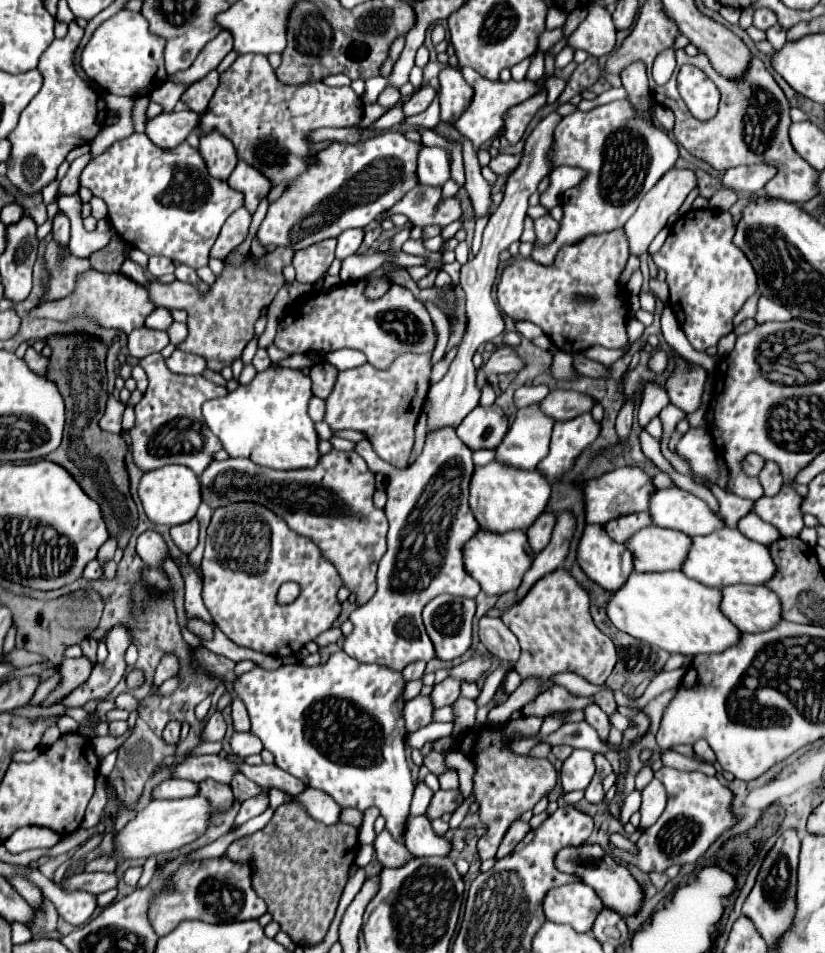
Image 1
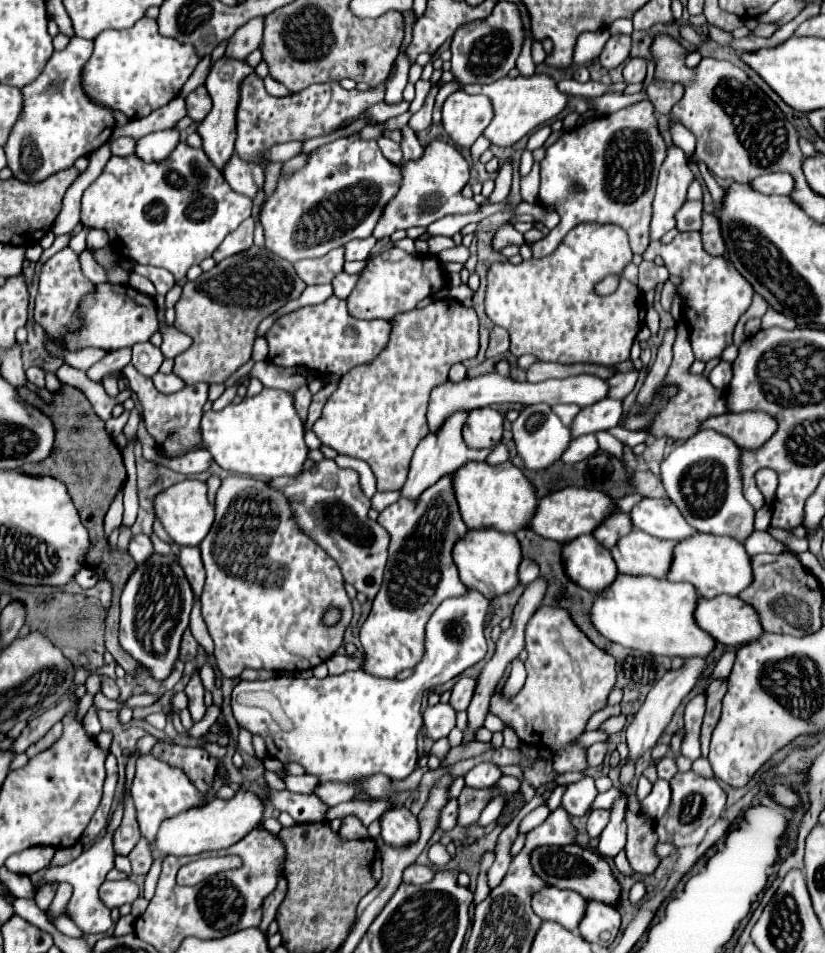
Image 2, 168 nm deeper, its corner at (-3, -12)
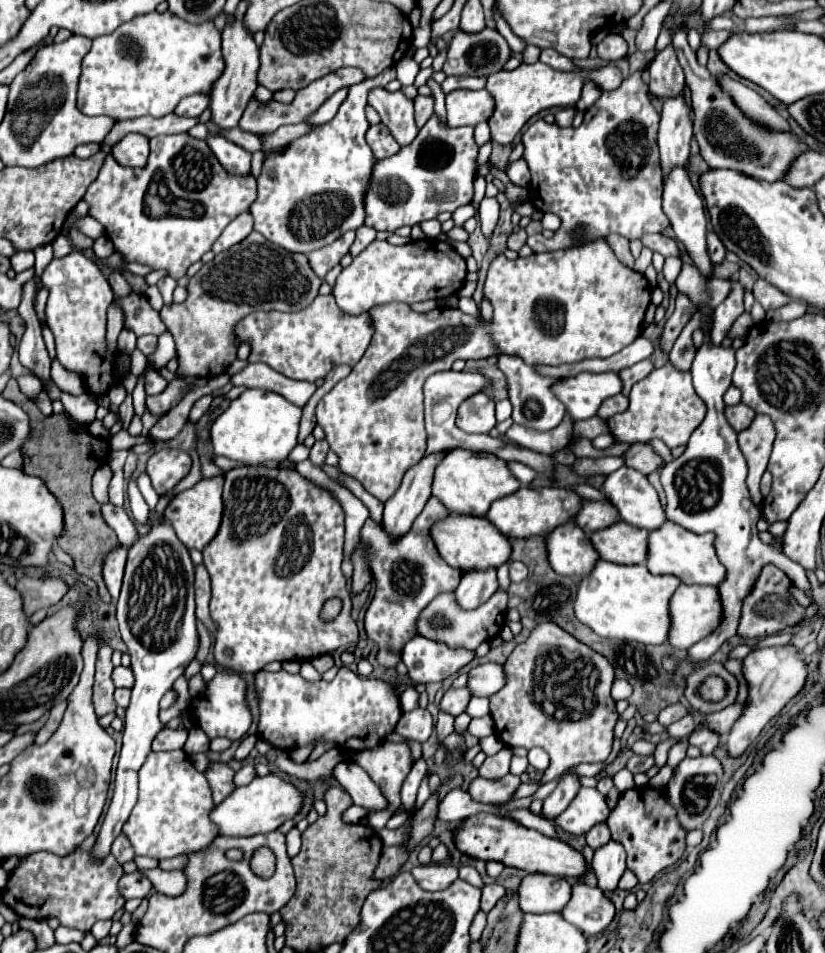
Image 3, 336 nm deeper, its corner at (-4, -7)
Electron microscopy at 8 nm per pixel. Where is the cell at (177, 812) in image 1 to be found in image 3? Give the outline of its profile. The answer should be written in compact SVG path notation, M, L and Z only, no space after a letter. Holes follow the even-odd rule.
M278 775L256 777L252 783L238 787L220 805L216 805L214 811L210 813L210 819L220 829L220 835L250 837L258 833L276 831L284 821L294 819L302 809L302 799L304 799L302 791Z

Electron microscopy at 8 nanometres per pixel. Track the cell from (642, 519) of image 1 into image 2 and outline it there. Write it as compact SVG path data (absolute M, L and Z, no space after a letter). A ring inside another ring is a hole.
M615 512L613 516L609 516L597 530L595 530L595 538L599 544L603 544L605 548L611 548L613 544L617 544L619 538L627 536L633 530L631 518L629 514L623 512Z

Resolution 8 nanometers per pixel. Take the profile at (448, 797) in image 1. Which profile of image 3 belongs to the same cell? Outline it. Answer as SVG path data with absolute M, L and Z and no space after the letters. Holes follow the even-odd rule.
M506 775L506 777L500 777L500 779L482 779L482 777L476 777L470 787L468 787L468 793L472 795L472 799L480 801L480 803L508 803L512 801L518 785L520 785L520 777L516 775Z

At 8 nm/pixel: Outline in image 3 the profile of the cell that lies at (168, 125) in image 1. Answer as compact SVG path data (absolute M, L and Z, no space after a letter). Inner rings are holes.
M130 133L126 135L122 141L118 141L110 155L124 167L144 167L146 159L148 159L150 147L148 147L148 137L138 135L138 133Z

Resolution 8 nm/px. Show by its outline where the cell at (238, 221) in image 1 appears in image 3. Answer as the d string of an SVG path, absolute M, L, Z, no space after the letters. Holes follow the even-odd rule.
M244 213L244 215L238 215L224 231L222 235L216 239L216 243L212 245L212 251L214 253L222 253L224 249L240 243L248 233L252 233L252 225L254 225L254 219L250 213Z

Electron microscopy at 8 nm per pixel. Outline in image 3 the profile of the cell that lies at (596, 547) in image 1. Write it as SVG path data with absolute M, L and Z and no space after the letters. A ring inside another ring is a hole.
M574 521L562 523L560 527L556 527L556 531L552 531L552 535L546 535L546 545L548 545L548 563L558 575L570 575L570 577L588 575L598 561L598 553L594 551L590 539Z

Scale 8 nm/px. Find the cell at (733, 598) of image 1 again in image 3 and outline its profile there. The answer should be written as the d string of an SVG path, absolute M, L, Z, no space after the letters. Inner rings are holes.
M680 585L670 603L670 617L672 617L672 629L668 631L668 643L676 649L690 649L694 643L704 639L714 627L720 623L720 595L716 587L708 585Z

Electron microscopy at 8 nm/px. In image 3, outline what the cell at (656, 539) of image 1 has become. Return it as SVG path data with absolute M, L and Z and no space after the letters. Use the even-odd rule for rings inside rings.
M616 521L614 525L594 531L588 535L600 559L622 565L646 563L646 539L648 531L640 527L632 527L624 521Z

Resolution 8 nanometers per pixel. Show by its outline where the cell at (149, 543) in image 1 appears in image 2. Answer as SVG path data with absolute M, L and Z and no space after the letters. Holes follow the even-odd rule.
M145 534L133 536L133 540L129 544L129 554L133 556L133 560L137 564L143 564L143 560L147 560L147 556L153 556L153 542L151 542L151 538L145 536Z

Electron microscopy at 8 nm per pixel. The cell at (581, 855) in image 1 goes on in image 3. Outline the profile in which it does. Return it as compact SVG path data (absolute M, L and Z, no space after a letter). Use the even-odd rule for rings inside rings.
M492 813L470 815L462 821L462 825L454 831L456 849L468 857L476 857L482 861L498 861L506 867L516 867L526 873L548 873L558 877L580 877L586 869L584 857L574 851L570 845L546 837L534 829L526 829L508 817L498 817Z

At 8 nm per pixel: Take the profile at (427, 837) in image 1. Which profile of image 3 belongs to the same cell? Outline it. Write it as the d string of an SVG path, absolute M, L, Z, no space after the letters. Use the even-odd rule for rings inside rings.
M340 761L334 771L332 777L336 779L336 783L340 783L342 789L346 789L352 797L352 801L356 805L366 807L368 811L382 811L386 809L386 799L382 797L380 789L376 787L374 781L370 781L370 777L364 773L364 769L360 769L358 763L354 761Z

